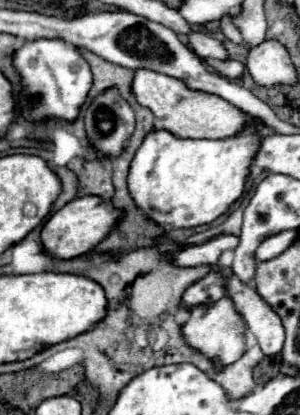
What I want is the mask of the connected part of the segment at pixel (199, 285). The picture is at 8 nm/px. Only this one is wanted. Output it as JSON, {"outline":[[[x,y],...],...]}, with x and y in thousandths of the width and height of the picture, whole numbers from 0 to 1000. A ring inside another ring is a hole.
{"outline":[[[700,655],[687,670],[660,675],[613,704],[600,723],[600,747],[640,747],[653,737],[707,737],[747,713],[753,713],[747,675],[727,660]]]}

